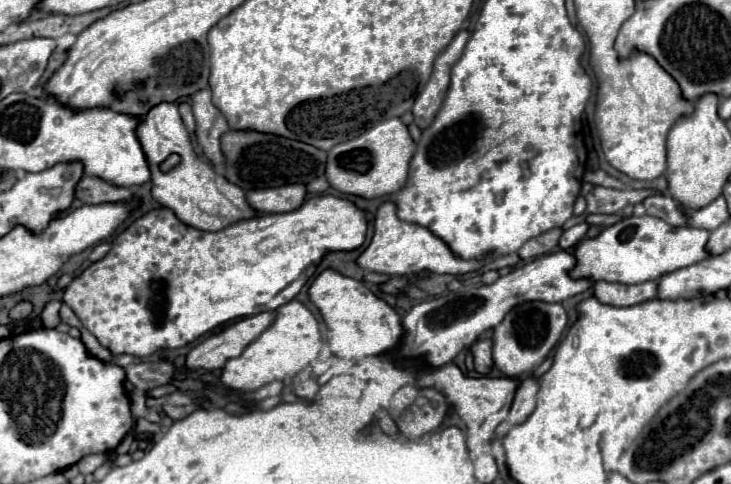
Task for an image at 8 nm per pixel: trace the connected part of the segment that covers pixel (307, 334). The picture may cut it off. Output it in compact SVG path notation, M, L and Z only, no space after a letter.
M293 300L277 310L273 324L259 338L255 338L239 358L233 358L225 364L221 382L227 388L251 392L273 380L295 376L317 358L319 350L321 350L321 332L315 316L301 302Z

